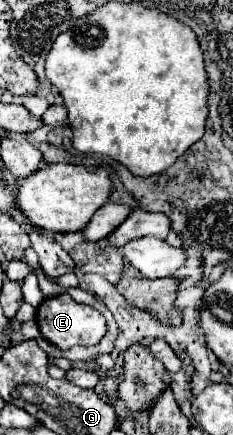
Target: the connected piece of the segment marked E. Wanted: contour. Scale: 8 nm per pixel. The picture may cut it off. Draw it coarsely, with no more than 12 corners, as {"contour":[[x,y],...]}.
{"contour":[[70,294],[46,298],[36,314],[60,350],[96,346],[106,318]]}

